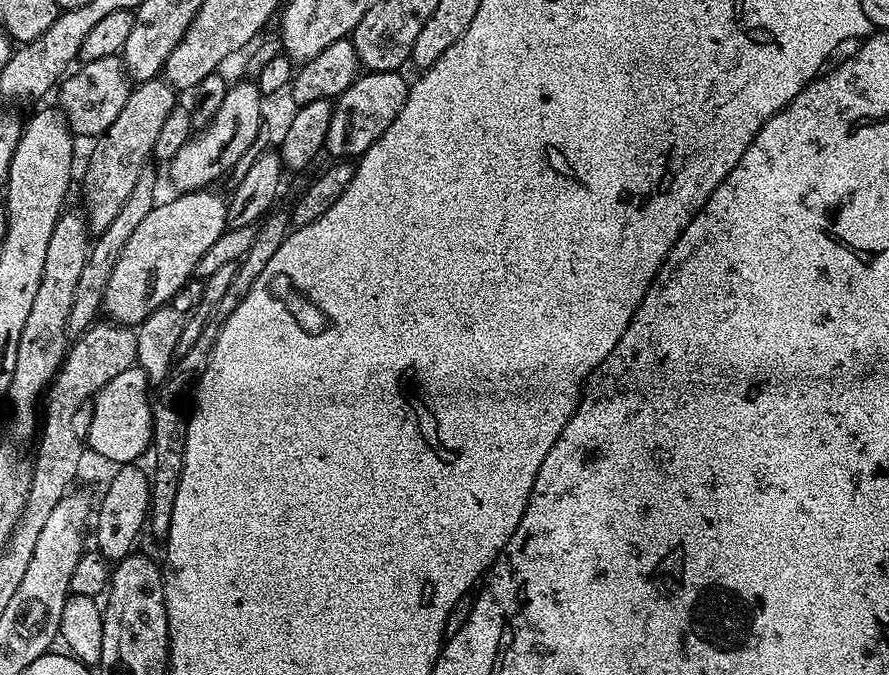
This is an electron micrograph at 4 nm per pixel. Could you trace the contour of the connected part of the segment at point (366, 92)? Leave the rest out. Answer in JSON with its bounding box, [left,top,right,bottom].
[327,71,410,158]

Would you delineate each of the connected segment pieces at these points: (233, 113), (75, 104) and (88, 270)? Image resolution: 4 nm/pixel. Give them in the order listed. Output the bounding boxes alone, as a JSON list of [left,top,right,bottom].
[[167,78,262,192],[58,56,130,138],[68,166,158,338]]

